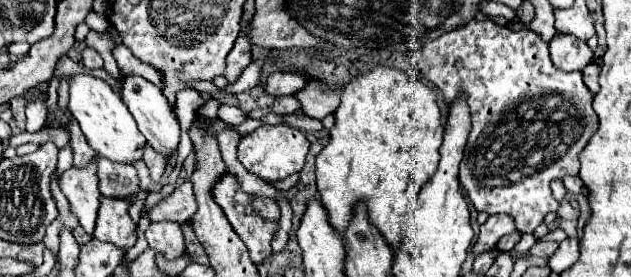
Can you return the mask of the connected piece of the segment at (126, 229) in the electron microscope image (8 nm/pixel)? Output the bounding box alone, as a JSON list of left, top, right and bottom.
[94,198,136,250]

